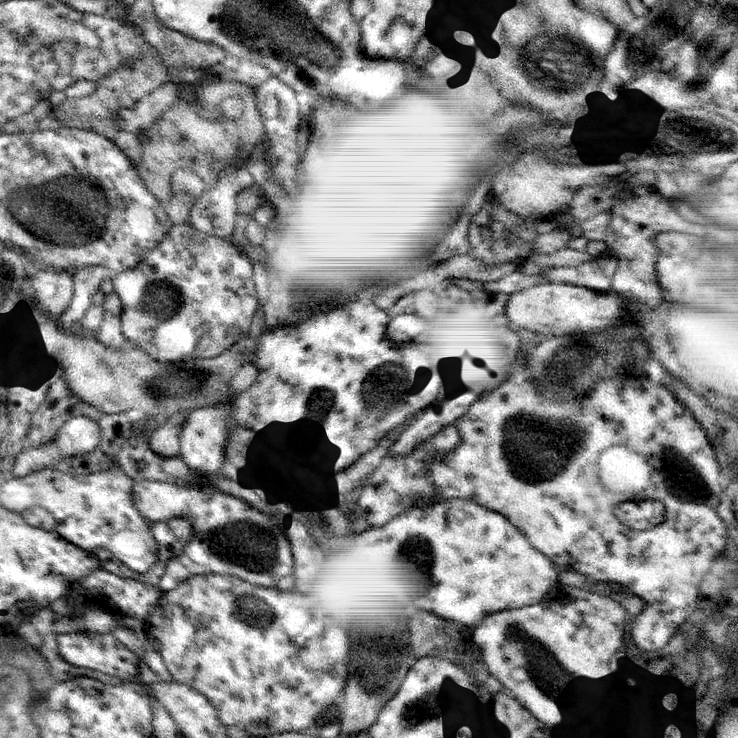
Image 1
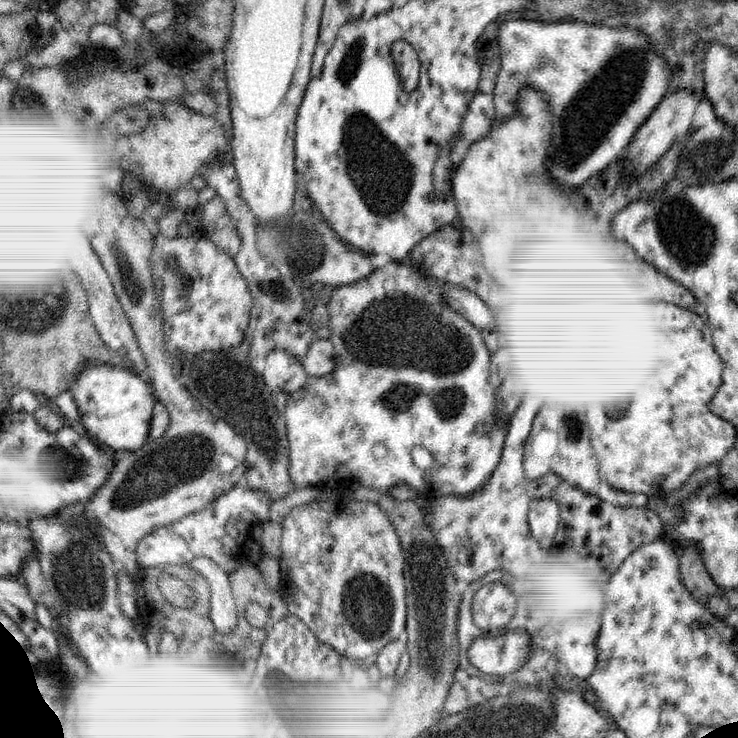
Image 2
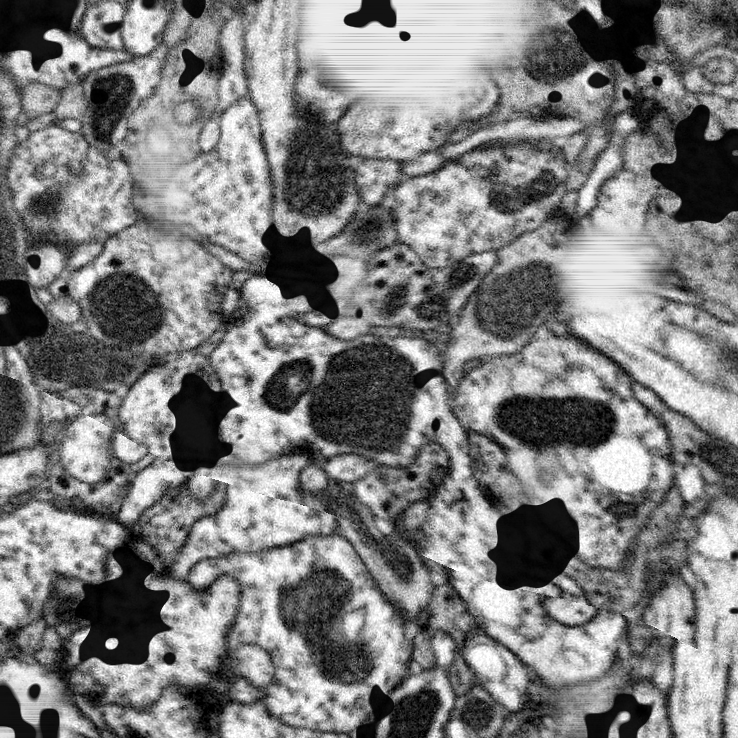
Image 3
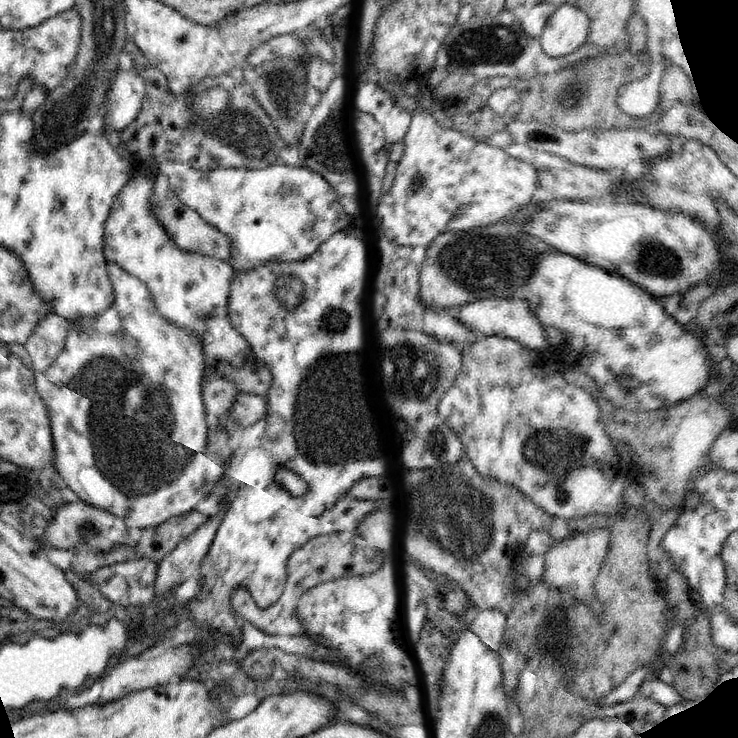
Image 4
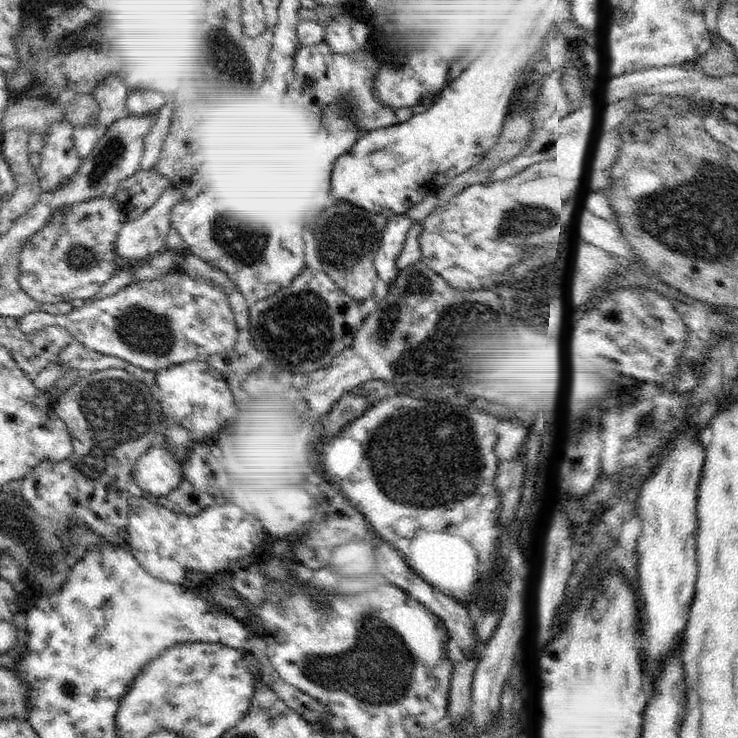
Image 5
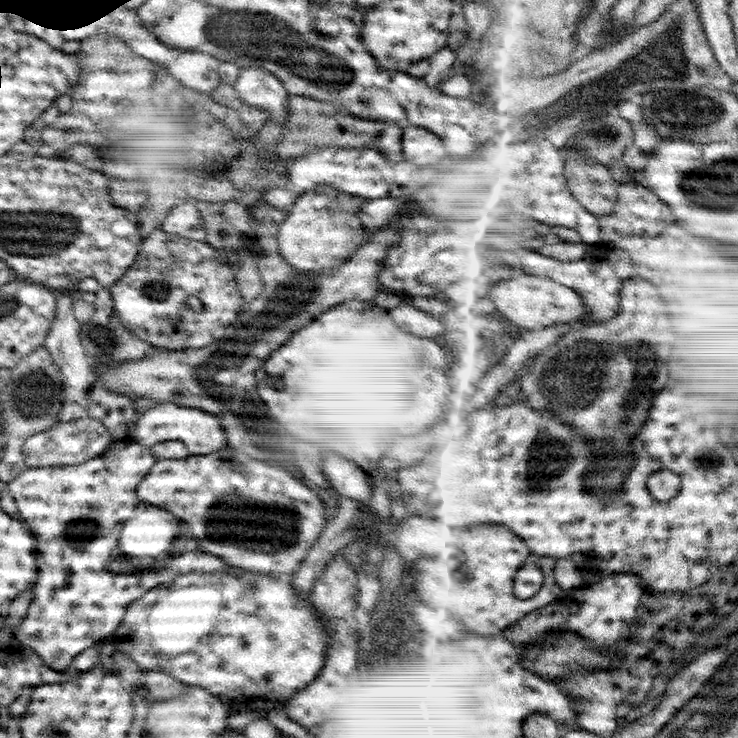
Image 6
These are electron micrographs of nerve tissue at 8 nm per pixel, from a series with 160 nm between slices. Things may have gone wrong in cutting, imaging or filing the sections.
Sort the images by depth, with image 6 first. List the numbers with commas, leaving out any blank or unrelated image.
6, 1, 2, 3, 4, 5

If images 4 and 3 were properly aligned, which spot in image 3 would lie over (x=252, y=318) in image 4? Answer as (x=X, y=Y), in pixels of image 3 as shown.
(x=253, y=448)

